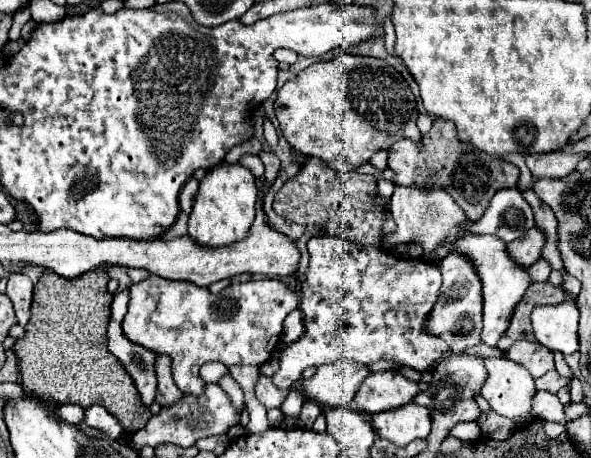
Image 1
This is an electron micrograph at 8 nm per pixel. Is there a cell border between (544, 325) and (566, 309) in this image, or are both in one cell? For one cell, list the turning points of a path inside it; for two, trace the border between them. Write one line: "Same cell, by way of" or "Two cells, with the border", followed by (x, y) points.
Same cell, by way of (555, 319)

